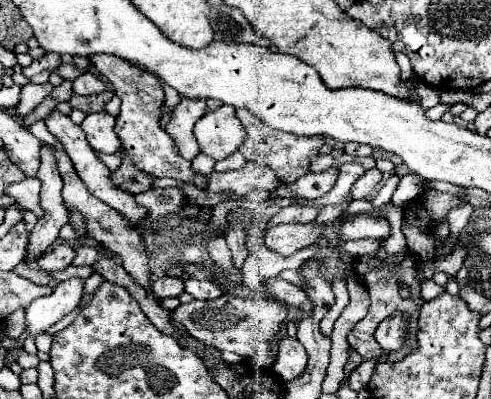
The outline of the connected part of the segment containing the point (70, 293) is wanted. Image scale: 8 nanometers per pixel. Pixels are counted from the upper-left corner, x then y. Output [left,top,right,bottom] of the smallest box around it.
[25,279,83,337]

